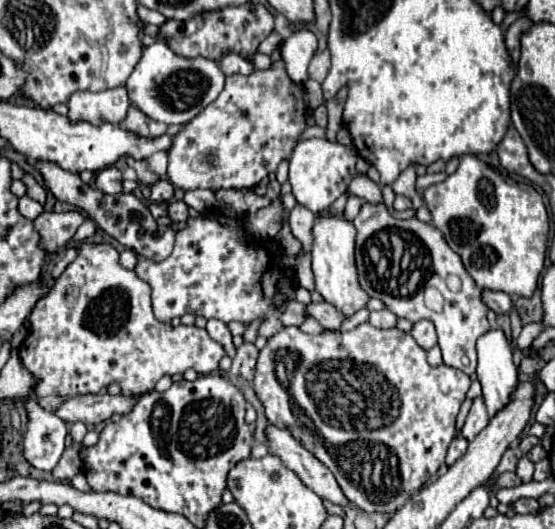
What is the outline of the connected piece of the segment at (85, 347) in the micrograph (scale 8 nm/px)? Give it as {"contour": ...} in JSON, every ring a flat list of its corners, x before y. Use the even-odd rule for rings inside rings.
{"contour":[[82,242,82,244,78,246,78,256,76,256,76,260,74,260,72,264,68,264,66,270,54,280,54,284,50,286,48,294,42,296,42,298,36,302,36,306,34,306,34,310,32,310,32,314,30,314,30,322,32,322,30,332,28,332,28,336,24,338,24,342,20,344,18,352,20,352,20,358,22,358,24,366,40,380,38,386,36,386,36,396,38,396,40,406,46,408,46,410,50,410,50,412,54,412,54,410,60,406,60,402,66,400,66,398,72,398,72,396,78,396,78,394,98,394,102,388,110,386,112,382,120,384,120,392,122,392,124,396,140,396,140,394,146,394,146,392,154,390,156,382,158,382,164,374,170,374,170,376,172,376,172,374,178,374,178,372,182,374,182,372,186,372,188,368,194,368,198,374,206,374,206,372,210,374,210,372,218,370,218,362,220,362,220,358,226,354,224,348,222,348,216,340,212,340,204,328,198,328,198,326,182,326,182,324,180,324,178,328,172,328,170,324,158,322,158,320,154,318,154,314,152,314,150,286,148,286,144,280,140,280,138,274,136,274,134,270,122,268,122,266,118,264,118,252,116,252,116,248,114,248,112,244,104,244,104,242,102,242,102,244]]}

